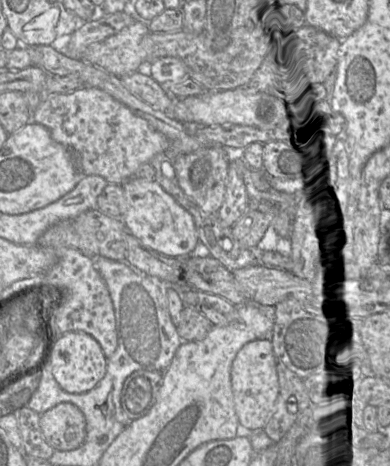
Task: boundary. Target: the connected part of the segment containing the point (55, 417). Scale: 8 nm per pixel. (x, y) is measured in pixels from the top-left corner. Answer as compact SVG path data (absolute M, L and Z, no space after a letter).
M62 402L40 414L40 428L45 441L55 450L79 447L86 436L83 412L70 402Z

